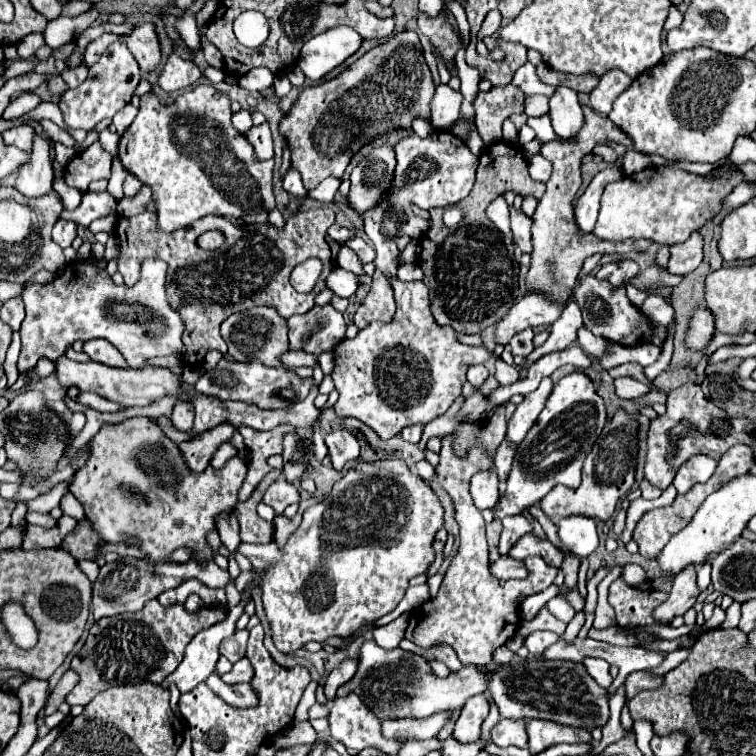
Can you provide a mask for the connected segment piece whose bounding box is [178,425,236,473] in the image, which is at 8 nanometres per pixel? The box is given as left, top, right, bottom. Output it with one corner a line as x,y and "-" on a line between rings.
218,425
212,431
206,431
202,435
192,437
192,441
180,443
180,453
184,457
184,463
194,469
194,473
200,473
208,467
212,453
218,449
220,443
226,443
232,433
236,431
234,425

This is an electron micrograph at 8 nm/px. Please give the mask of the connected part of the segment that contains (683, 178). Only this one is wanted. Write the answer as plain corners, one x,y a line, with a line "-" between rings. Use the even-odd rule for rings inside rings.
728,165
720,169
720,175
722,177
708,181
702,175
686,173
676,167
648,167
636,175
608,183
592,233
608,241
650,239
662,245
684,243
722,209
722,199
742,181
740,173
728,173

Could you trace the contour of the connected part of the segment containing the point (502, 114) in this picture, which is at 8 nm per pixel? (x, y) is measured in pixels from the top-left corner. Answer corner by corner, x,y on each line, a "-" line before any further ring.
498,85
488,93
478,93
474,101
476,125
486,145
502,140
502,124
514,113
524,113
526,95
514,85

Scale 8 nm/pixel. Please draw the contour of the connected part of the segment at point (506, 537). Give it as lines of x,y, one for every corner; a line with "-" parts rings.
516,515
516,517
504,517
502,519
504,531
500,535
500,543
498,543
498,551
502,557
508,555
508,551
512,549
512,545
516,545
516,541
528,533
532,533
532,525
526,517

